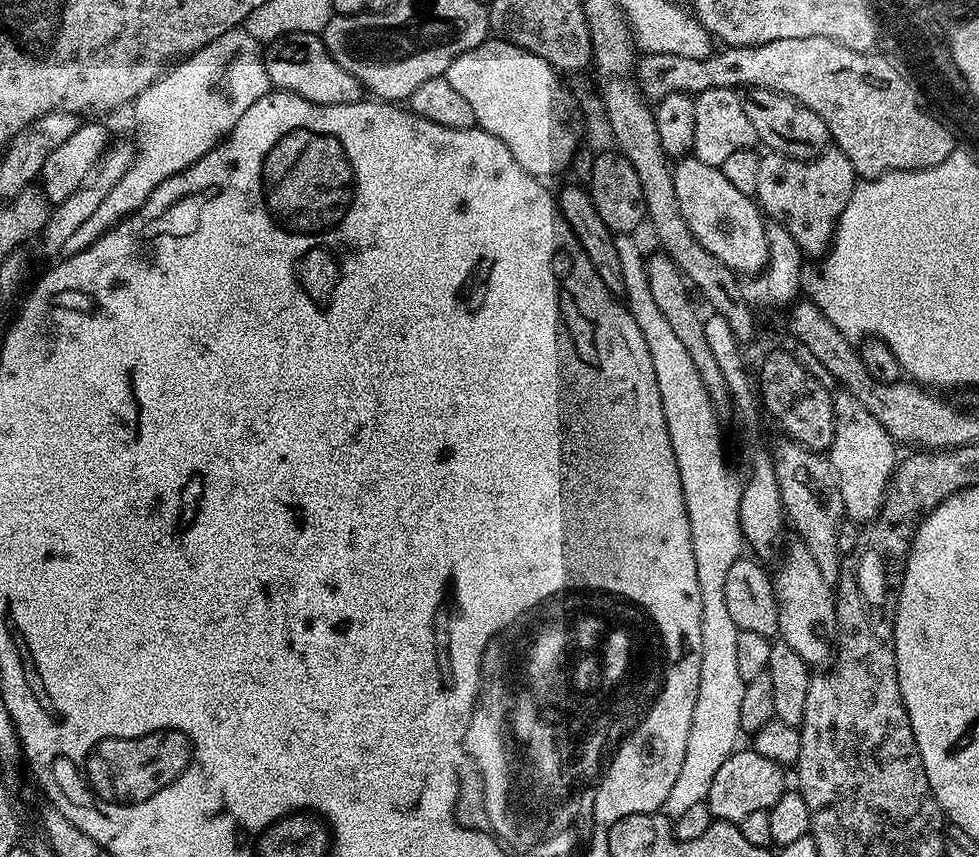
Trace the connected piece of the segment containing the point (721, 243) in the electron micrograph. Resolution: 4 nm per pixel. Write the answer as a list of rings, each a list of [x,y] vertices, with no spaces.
[[[695,158],[677,159],[671,171],[682,218],[697,242],[735,274],[763,272],[768,265],[766,220],[755,199],[731,185],[720,167],[706,166],[706,162]]]

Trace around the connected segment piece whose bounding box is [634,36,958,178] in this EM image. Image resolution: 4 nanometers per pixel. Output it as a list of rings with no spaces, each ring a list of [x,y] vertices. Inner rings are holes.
[[[778,38],[774,42],[753,44],[750,48],[721,47],[711,56],[702,58],[678,58],[678,54],[654,54],[649,52],[635,61],[634,81],[645,101],[659,102],[670,94],[686,92],[699,94],[711,88],[751,86],[781,92],[794,98],[802,106],[814,110],[822,122],[826,122],[831,143],[850,158],[857,177],[875,178],[885,172],[903,174],[938,166],[951,152],[957,151],[957,137],[938,118],[928,120],[920,109],[920,97],[913,81],[907,80],[896,65],[883,54],[875,51],[850,50],[830,38]]]

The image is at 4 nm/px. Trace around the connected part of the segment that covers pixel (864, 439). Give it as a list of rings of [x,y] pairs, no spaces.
[[[845,390],[837,391],[833,395],[832,409],[834,438],[826,455],[832,461],[838,490],[842,494],[845,517],[863,526],[878,515],[880,507],[884,504],[884,492],[892,481],[892,471],[898,463],[898,444],[878,419]]]

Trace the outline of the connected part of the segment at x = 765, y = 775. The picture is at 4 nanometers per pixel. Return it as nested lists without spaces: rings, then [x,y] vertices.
[[[737,750],[722,762],[718,774],[714,774],[714,782],[710,782],[708,799],[709,810],[716,820],[731,820],[739,822],[753,810],[767,812],[778,802],[778,798],[786,790],[784,784],[785,769],[775,764],[770,758],[762,758],[762,754],[751,750]]]

